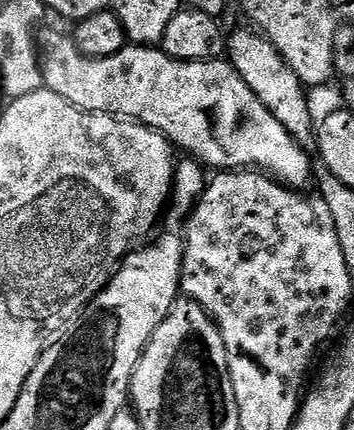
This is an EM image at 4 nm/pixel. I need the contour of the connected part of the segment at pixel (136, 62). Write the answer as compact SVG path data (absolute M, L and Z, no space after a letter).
M48 30L39 35L38 53L43 85L49 90L58 92L62 100L74 104L79 110L89 110L95 114L115 114L117 118L126 118L140 122L160 134L165 134L177 151L185 150L185 155L211 168L216 172L229 170L250 170L263 172L269 178L276 179L282 186L297 192L303 191L304 185L313 181L313 159L309 151L303 150L293 140L290 132L278 124L278 120L250 92L246 80L238 76L232 63L227 60L211 62L183 62L171 58L163 48L154 46L127 45L122 52L109 58L88 58L79 48L76 41L67 33L59 34Z

